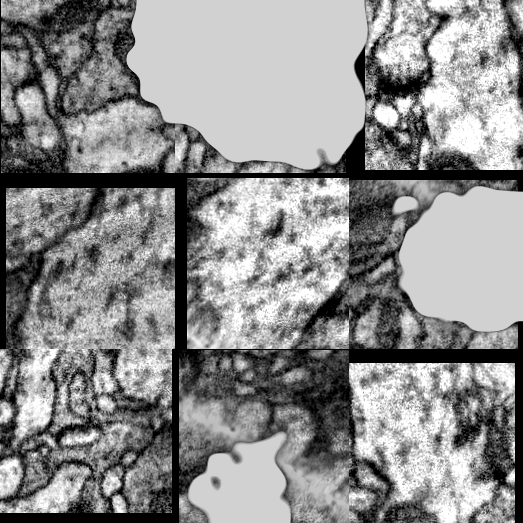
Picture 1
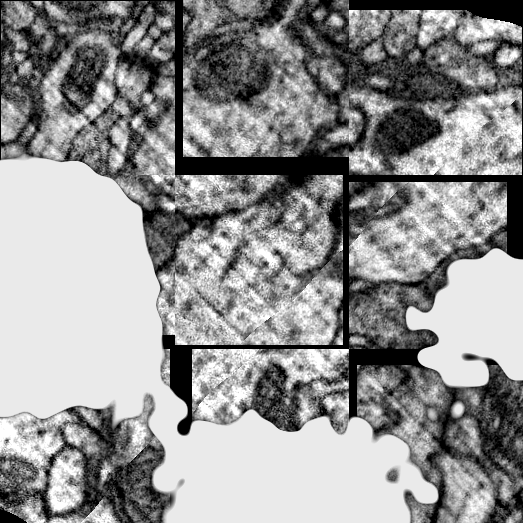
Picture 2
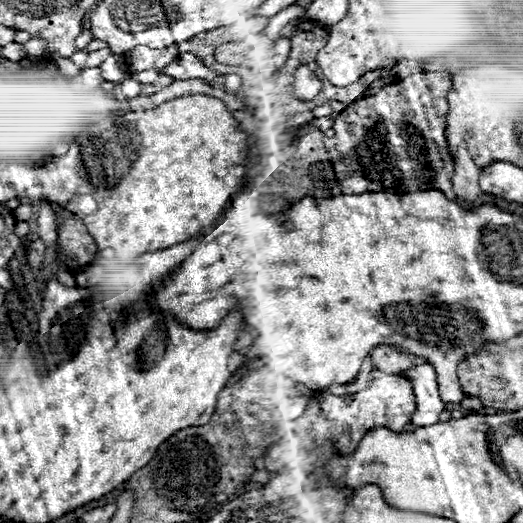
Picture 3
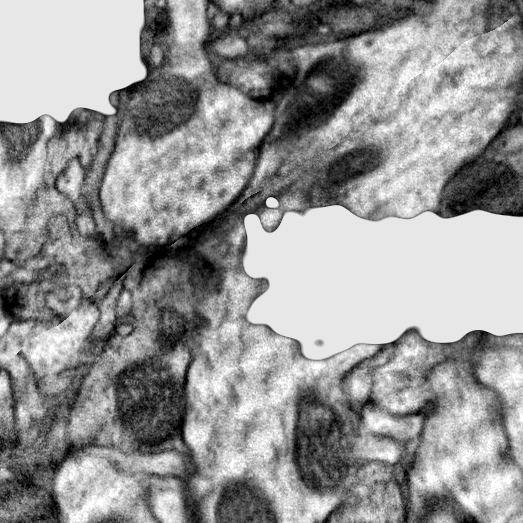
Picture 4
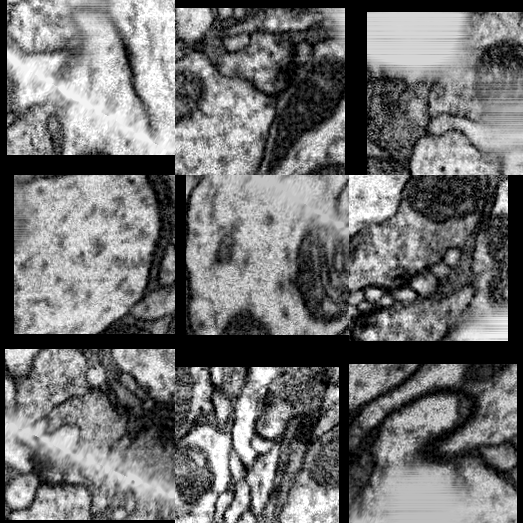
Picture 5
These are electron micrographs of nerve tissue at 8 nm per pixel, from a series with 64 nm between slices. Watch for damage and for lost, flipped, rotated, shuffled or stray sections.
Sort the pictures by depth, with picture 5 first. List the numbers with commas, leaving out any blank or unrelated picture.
5, 4, 3, 2, 1

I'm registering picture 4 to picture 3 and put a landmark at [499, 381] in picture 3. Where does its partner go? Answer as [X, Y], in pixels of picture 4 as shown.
[374, 501]

